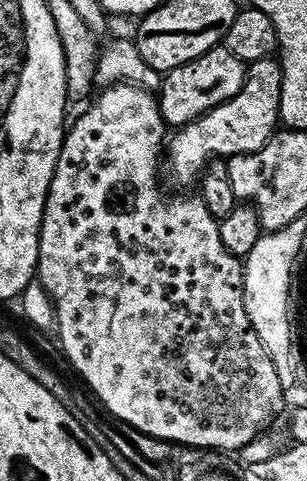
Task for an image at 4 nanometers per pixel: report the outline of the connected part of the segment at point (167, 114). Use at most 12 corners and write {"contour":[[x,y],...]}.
{"contour":[[220,44],[163,73],[165,125],[189,124],[244,84]]}

